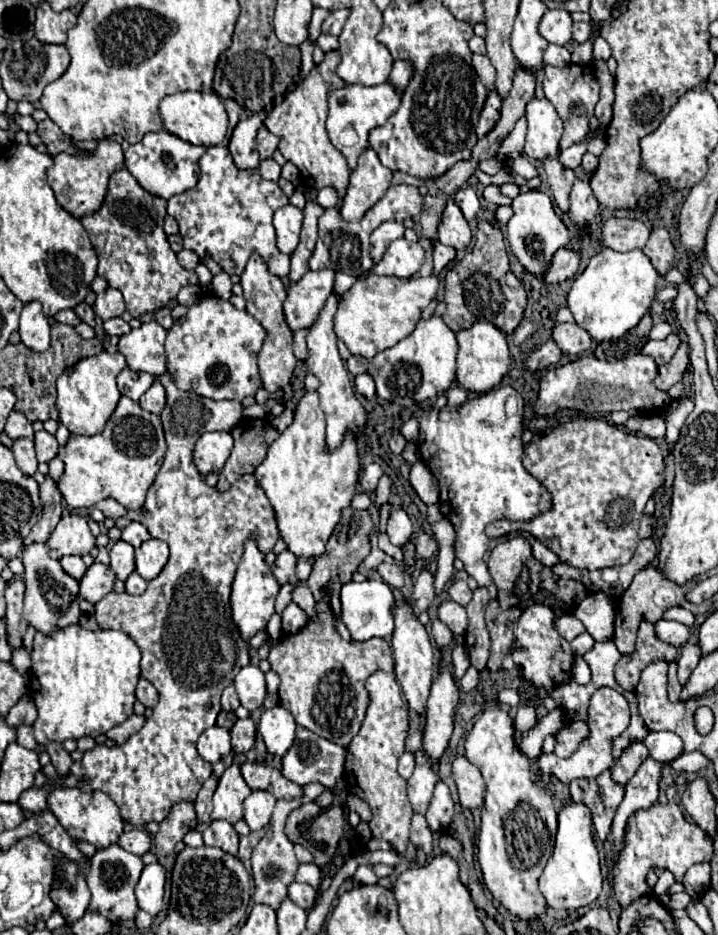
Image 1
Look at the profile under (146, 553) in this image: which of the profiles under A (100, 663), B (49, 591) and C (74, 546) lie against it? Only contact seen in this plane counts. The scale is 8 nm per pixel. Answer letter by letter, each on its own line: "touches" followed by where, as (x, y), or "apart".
A: apart
B: apart
C: apart

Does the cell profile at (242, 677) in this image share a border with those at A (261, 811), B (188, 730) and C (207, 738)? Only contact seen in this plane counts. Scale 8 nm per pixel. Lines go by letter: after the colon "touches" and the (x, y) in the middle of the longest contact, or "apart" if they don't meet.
A: apart
B: touches (238, 671)
C: apart

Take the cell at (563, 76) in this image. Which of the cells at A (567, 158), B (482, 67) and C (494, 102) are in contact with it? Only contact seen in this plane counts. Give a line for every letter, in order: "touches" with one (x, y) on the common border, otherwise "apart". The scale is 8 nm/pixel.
A: touches (577, 141)
B: apart
C: apart

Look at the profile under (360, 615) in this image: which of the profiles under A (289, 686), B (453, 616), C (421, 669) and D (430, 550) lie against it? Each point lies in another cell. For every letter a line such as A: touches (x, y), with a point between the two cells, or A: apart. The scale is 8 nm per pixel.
A: touches (367, 639)
B: apart
C: touches (394, 616)
D: apart

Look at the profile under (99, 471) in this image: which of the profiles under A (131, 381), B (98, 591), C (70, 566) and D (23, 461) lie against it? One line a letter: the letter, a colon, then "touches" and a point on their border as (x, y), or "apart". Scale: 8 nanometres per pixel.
A: touches (129, 397)
B: apart
C: apart
D: apart

